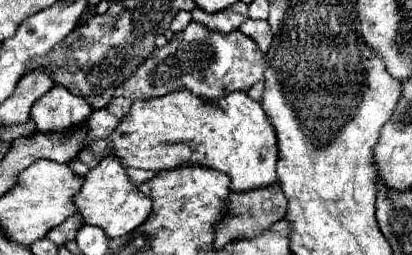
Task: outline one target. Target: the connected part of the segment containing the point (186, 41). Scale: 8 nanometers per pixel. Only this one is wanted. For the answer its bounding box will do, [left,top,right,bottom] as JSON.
[85,22,263,144]

